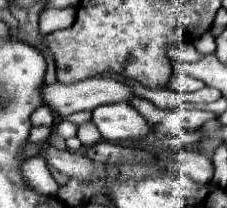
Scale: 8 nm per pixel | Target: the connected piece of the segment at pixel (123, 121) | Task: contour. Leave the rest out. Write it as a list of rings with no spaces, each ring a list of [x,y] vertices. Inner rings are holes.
[[[104,104],[92,112],[92,122],[108,142],[144,138],[152,128],[130,104]]]

